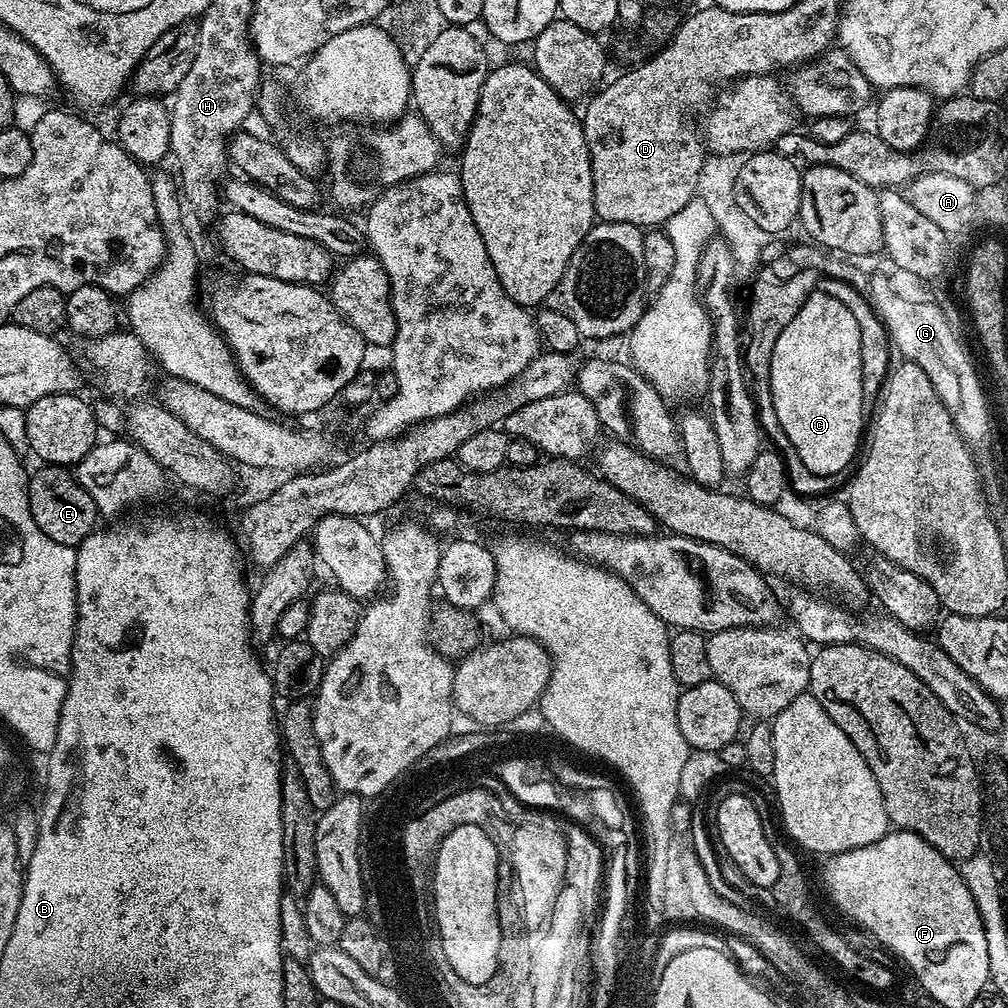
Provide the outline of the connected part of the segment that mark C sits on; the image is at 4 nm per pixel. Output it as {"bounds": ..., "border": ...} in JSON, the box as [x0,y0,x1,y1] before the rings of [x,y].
{"bounds":[770,291,866,477],"border":[[[814,291],[778,335],[770,358],[770,394],[774,414],[778,414],[786,438],[790,438],[790,446],[794,446],[806,470],[819,476],[839,477],[840,471],[857,459],[866,432],[866,410],[862,406],[862,334],[858,334],[858,318],[838,298]]]}

